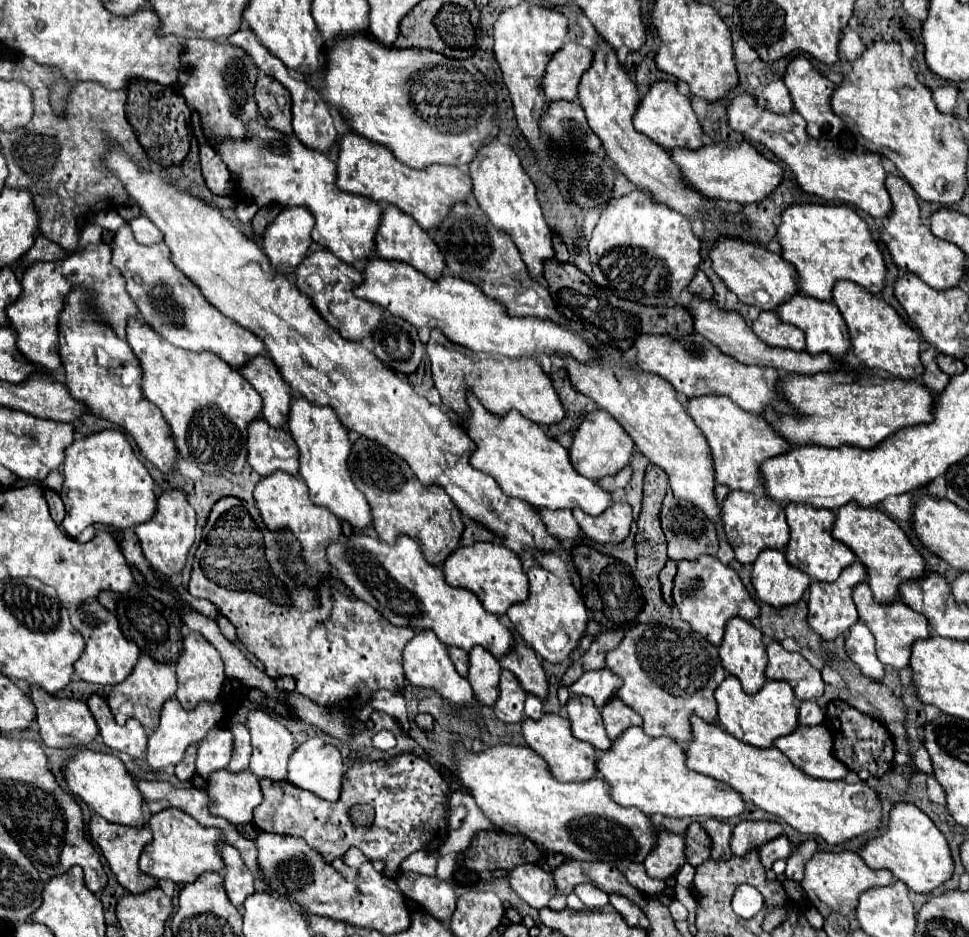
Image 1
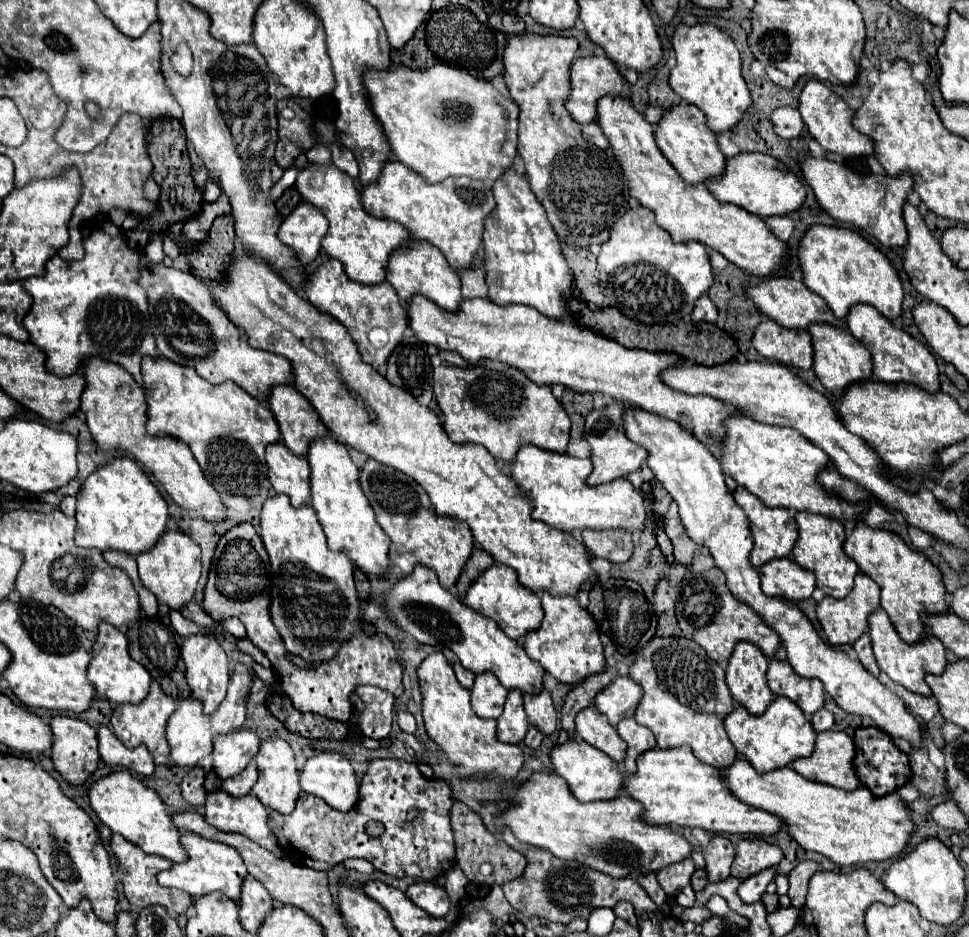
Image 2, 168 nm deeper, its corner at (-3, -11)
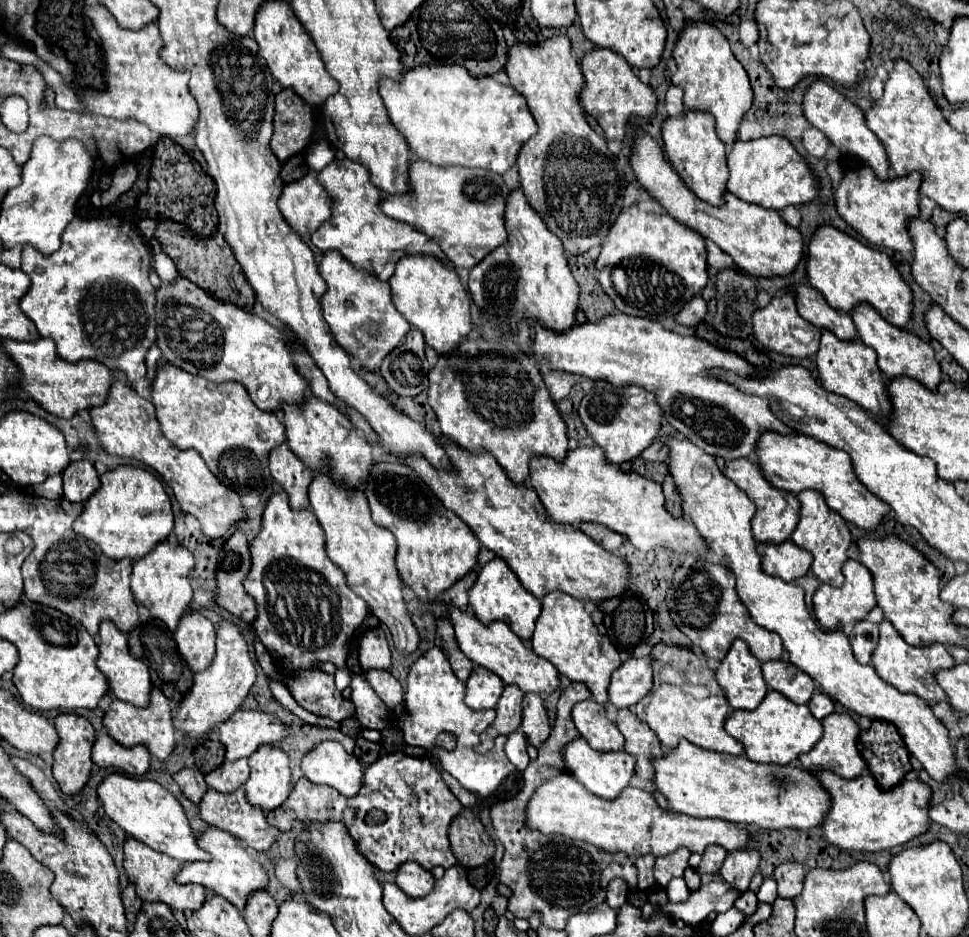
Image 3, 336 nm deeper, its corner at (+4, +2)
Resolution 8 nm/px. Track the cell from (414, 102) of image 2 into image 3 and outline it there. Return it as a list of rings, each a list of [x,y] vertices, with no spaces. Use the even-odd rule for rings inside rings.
[[[418,65],[402,71],[402,79],[380,79],[380,97],[388,111],[392,125],[404,135],[414,157],[430,161],[438,167],[480,167],[494,173],[504,173],[516,163],[516,155],[524,141],[536,131],[536,121],[528,109],[526,99],[510,85],[496,83],[492,77],[472,77],[462,65]]]

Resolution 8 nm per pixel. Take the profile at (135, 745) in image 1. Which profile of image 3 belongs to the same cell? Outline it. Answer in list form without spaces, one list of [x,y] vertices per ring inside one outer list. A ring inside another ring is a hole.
[[[98,735],[92,747],[92,761],[98,767],[116,767],[130,775],[144,775],[150,767],[150,753],[142,745],[124,747],[110,735]]]

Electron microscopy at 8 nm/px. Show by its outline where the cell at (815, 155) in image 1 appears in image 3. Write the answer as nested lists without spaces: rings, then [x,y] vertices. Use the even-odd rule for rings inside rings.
[[[864,167],[864,177],[860,171],[844,173],[838,187],[834,187],[834,201],[840,217],[852,225],[862,237],[866,237],[874,245],[890,247],[894,251],[912,251],[912,239],[908,235],[908,219],[918,215],[918,187],[920,187],[920,171],[912,171],[906,177],[880,181],[872,167]]]

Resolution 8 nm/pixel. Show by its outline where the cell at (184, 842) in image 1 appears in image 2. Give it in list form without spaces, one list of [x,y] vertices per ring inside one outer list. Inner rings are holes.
[[[183,832],[181,844],[187,850],[189,860],[183,864],[173,864],[171,870],[159,872],[157,874],[159,884],[185,890],[191,896],[203,896],[209,892],[223,892],[227,898],[231,898],[235,904],[239,904],[239,892],[241,892],[243,880],[247,878],[247,868],[245,868],[241,856],[235,852],[235,848],[231,848],[223,842],[207,840],[207,838],[193,834],[193,832]]]

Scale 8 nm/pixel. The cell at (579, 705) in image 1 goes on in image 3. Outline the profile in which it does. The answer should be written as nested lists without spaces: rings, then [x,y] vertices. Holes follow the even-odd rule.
[[[594,699],[580,701],[572,707],[572,719],[578,733],[590,743],[592,749],[598,751],[620,751],[624,749],[624,737],[618,731],[616,723],[606,717],[604,707]]]

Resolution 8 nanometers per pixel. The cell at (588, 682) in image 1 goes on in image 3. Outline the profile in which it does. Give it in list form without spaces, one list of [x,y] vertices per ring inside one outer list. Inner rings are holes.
[[[630,657],[614,673],[608,687],[608,703],[614,707],[634,707],[652,687],[650,657]]]

